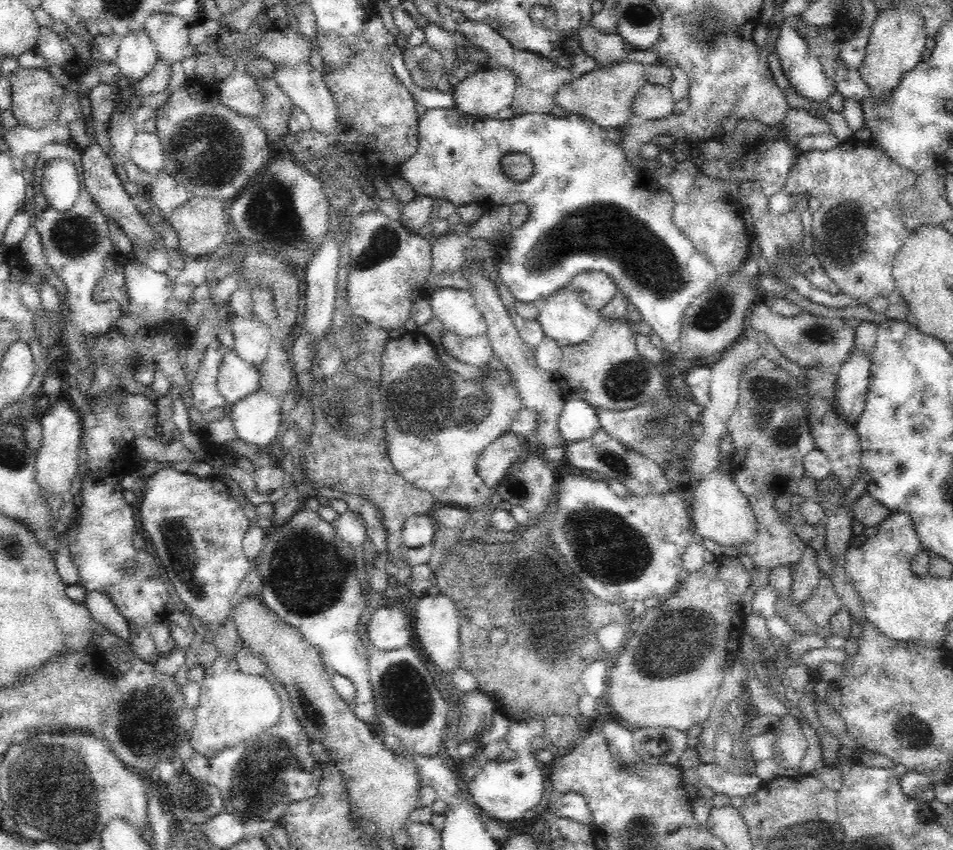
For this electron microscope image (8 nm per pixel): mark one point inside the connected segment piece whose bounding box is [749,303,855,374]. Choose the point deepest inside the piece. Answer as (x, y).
(809, 340)

